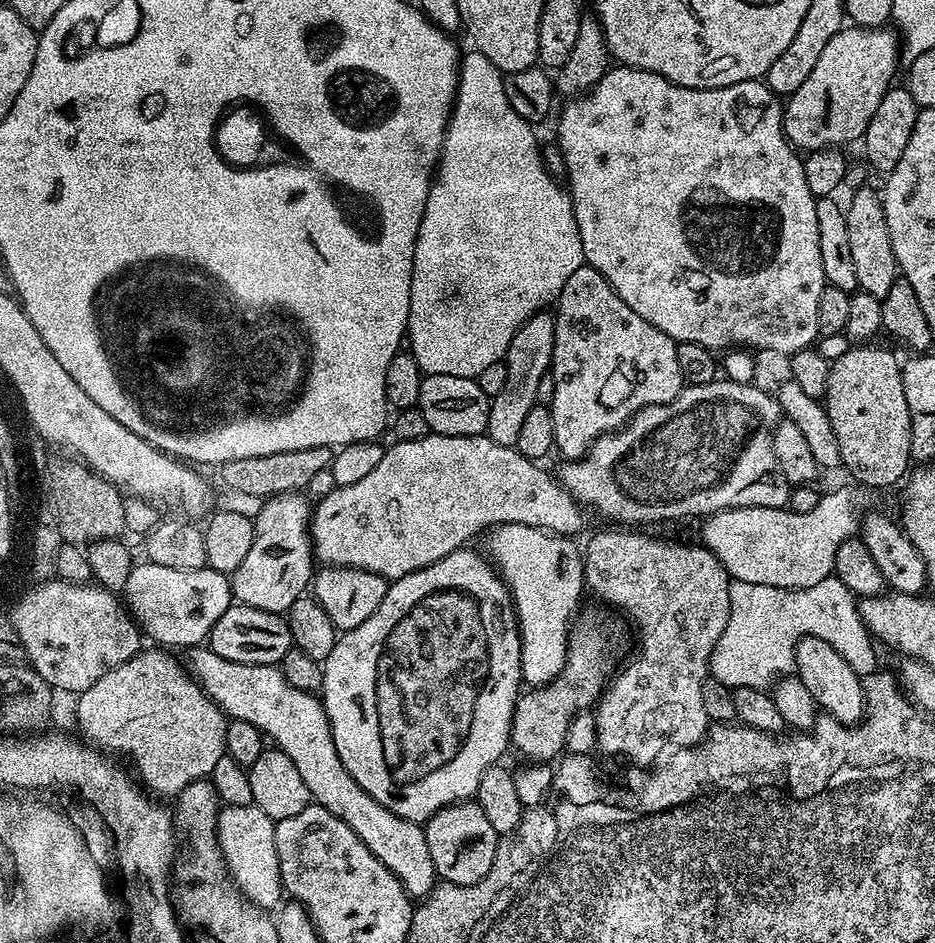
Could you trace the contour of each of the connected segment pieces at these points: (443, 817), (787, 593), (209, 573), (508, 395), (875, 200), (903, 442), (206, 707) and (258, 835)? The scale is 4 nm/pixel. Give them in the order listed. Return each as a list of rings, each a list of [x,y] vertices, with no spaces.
[[[475,799],[460,800],[457,804],[448,804],[442,810],[435,812],[423,825],[426,834],[426,846],[430,846],[430,858],[434,862],[434,870],[437,877],[445,884],[457,884],[458,886],[470,886],[482,882],[486,874],[490,874],[490,866],[494,866],[498,834],[486,814],[482,814],[482,806]]]
[[[834,574],[815,586],[784,588],[763,586],[752,582],[730,582],[730,618],[726,629],[715,644],[708,660],[709,675],[733,688],[763,688],[775,683],[781,676],[791,675],[796,667],[797,642],[803,637],[818,637],[834,646],[834,650],[846,659],[857,676],[867,678],[879,667],[871,633],[861,622],[856,597]]]
[[[147,562],[137,563],[130,570],[122,596],[139,631],[147,639],[148,636],[152,639],[149,641],[172,650],[187,650],[207,641],[214,622],[218,622],[218,618],[222,618],[224,611],[234,603],[232,585],[225,573],[210,567],[174,570],[170,566]]]
[[[541,310],[534,313],[514,334],[506,357],[506,386],[502,386],[499,394],[491,397],[488,410],[486,435],[494,442],[514,446],[518,442],[518,430],[526,419],[526,414],[530,414],[530,410],[537,407],[538,382],[552,366],[555,325],[553,313]]]
[[[860,186],[846,200],[846,231],[850,234],[850,251],[854,258],[854,270],[858,274],[857,289],[866,294],[874,294],[880,301],[890,294],[890,286],[898,279],[898,269],[894,258],[894,246],[890,242],[890,230],[886,226],[884,201],[881,193],[869,186]]]
[[[870,346],[845,347],[844,353],[831,361],[822,403],[834,428],[834,438],[838,440],[841,465],[848,467],[849,474],[868,488],[888,488],[891,484],[899,485],[909,475],[914,460],[910,406],[906,406],[906,390],[902,390],[901,361],[896,361],[888,348],[866,347]]]
[[[160,646],[148,647],[102,674],[92,686],[75,697],[76,724],[80,727],[79,735],[91,747],[108,754],[121,752],[128,756],[140,775],[139,783],[149,793],[175,798],[179,792],[186,790],[186,786],[190,786],[190,782],[211,777],[218,758],[226,754],[224,743],[228,720],[219,706],[192,679],[187,667],[172,657],[175,655],[171,651]]]
[[[250,803],[246,806],[224,806],[220,809],[220,817],[216,820],[216,837],[218,838],[218,842],[220,843],[220,849],[222,850],[222,854],[224,855],[224,861],[226,862],[226,866],[228,867],[228,874],[231,876],[232,880],[236,884],[237,888],[239,888],[240,892],[246,897],[248,900],[251,900],[252,903],[257,904],[258,907],[262,910],[272,910],[277,907],[281,903],[282,900],[282,885],[280,883],[280,867],[278,866],[278,850],[274,846],[274,830],[276,829],[276,825],[273,820],[266,814],[262,814],[262,810],[258,810],[256,805]]]

